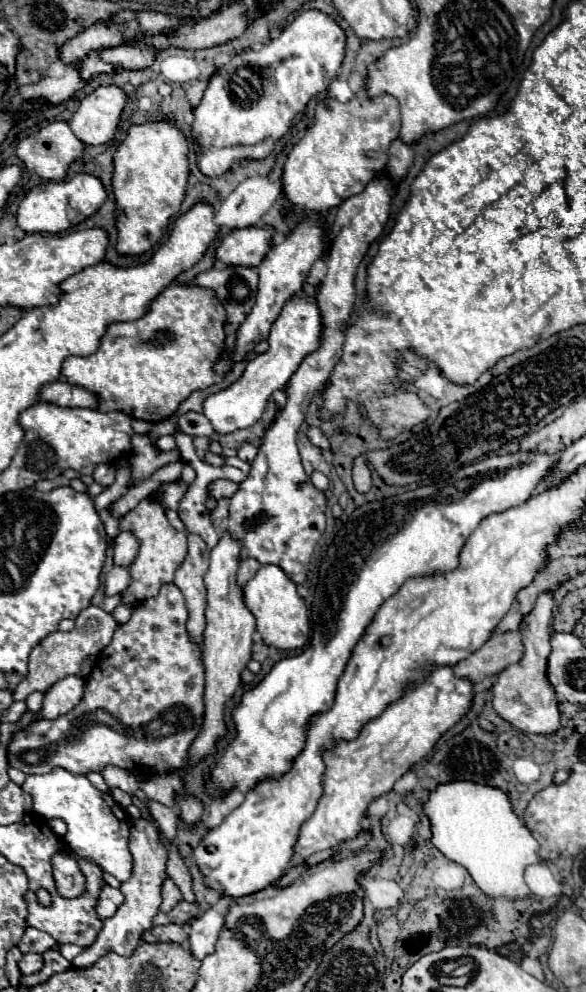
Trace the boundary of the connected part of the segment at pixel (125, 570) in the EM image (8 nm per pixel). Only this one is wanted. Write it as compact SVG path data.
M113 565L105 581L105 593L115 595L115 593L121 593L125 587L129 587L129 567Z

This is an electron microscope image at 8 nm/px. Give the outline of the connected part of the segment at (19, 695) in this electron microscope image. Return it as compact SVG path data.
M89 605L85 611L81 611L81 615L77 617L75 629L69 633L61 633L55 631L53 635L47 635L33 651L29 657L29 673L27 677L19 683L19 687L13 691L15 701L27 699L27 695L31 695L33 691L47 691L51 685L55 685L59 679L67 677L67 675L75 675L81 677L81 663L89 657L89 655L99 655L109 641L113 639L113 633L117 629L117 621L113 619L113 615L109 615L107 611L103 611L101 607Z

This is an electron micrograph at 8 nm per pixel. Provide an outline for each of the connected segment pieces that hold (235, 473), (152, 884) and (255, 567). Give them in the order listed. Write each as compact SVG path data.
M175 431L175 439L177 439L177 447L181 449L183 461L185 461L185 463L189 463L189 465L191 465L191 467L197 471L195 481L189 485L187 493L185 493L185 495L183 495L183 499L179 501L179 509L177 509L177 511L179 511L179 517L181 518L181 521L185 523L185 527L187 527L191 533L201 535L201 537L203 537L203 541L205 541L207 545L213 545L213 541L217 539L217 533L215 533L215 529L213 529L213 525L211 525L211 521L209 521L209 509L205 507L205 491L207 491L207 485L209 485L213 479L219 479L221 476L222 479L240 484L246 479L247 474L232 466L213 467L211 465L207 465L205 461L201 461L201 459L195 455L193 437L189 437L189 435L181 433L181 431Z
M139 817L133 821L131 837L129 837L129 851L133 855L133 875L129 881L121 883L121 893L125 895L125 901L113 917L103 921L103 929L99 931L95 943L73 959L73 967L87 969L109 951L129 957L141 945L141 935L149 927L153 927L153 917L157 915L159 905L161 905L161 885L167 879L167 871L165 871L167 869L167 849L165 849L165 843L153 819Z
M243 559L241 565L239 565L239 571L237 571L239 587L243 587L259 571L259 567L261 567L261 563L257 563L255 559Z

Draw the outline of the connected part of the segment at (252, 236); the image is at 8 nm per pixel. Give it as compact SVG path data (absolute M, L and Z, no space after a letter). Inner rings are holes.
M243 227L227 235L217 247L217 261L225 265L245 265L257 267L265 253L271 249L273 227Z

